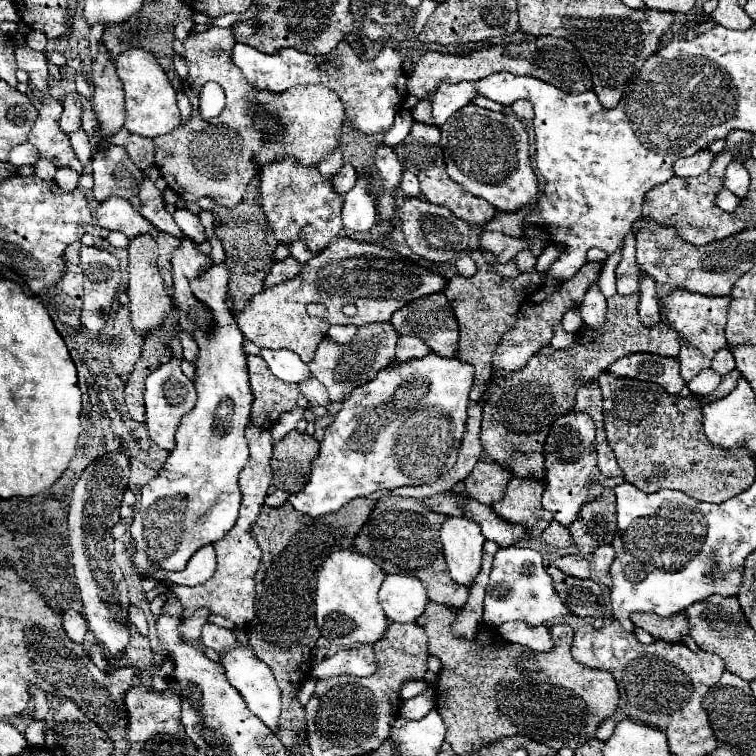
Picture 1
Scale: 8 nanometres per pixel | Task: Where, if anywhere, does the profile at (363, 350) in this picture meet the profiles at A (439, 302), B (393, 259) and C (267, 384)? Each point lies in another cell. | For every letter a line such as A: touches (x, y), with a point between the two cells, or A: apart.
A: touches (394, 328)
B: touches (373, 323)
C: apart

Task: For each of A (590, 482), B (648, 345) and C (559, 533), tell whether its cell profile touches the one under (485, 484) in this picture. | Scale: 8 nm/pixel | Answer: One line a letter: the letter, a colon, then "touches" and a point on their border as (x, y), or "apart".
A: apart
B: touches (504, 468)
C: apart

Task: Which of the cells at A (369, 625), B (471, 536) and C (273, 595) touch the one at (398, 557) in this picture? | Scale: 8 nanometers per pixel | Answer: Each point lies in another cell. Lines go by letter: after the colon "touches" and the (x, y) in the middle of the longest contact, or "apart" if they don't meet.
A: touches (371, 559)
B: touches (446, 561)
C: touches (368, 518)

